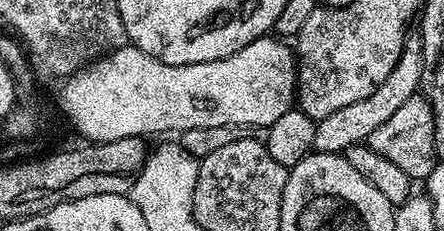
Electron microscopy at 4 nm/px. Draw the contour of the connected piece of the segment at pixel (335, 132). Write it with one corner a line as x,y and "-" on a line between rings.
411,35
407,38
397,67
389,73
389,79
385,79
385,83
381,83
381,87
377,87
377,91
373,91
373,95
369,95
369,99
357,99
357,103
349,103
349,107
341,107
341,111
333,111
333,115
325,115
325,119
321,119
316,124
314,152
346,154
349,147
364,144
367,137
373,135
373,131
377,131
377,127
381,127
381,123
389,120
403,106
405,99
409,99
414,93
420,92
422,83
423,42
418,36

